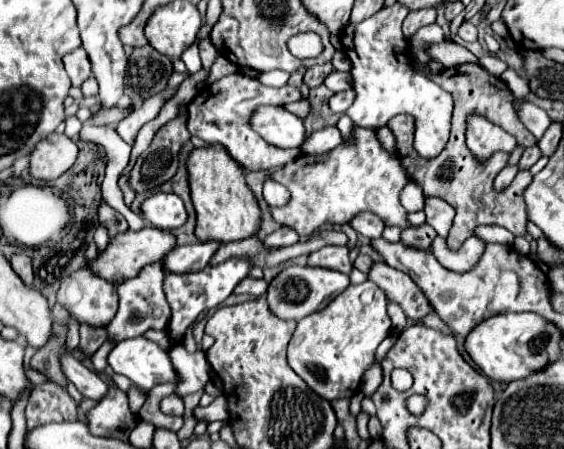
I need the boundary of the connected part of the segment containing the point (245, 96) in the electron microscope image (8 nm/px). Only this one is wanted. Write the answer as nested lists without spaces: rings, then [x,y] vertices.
[[[240,72],[228,74],[222,80],[206,86],[190,104],[188,104],[188,122],[186,128],[192,136],[202,138],[204,142],[220,142],[226,152],[244,168],[250,172],[266,172],[272,168],[282,168],[287,163],[298,158],[299,148],[281,149],[270,146],[266,140],[260,140],[260,136],[250,126],[250,116],[258,106],[280,106],[280,102],[296,102],[302,100],[302,94],[296,86],[282,86],[282,88],[270,88],[264,86],[258,78],[244,76]]]

